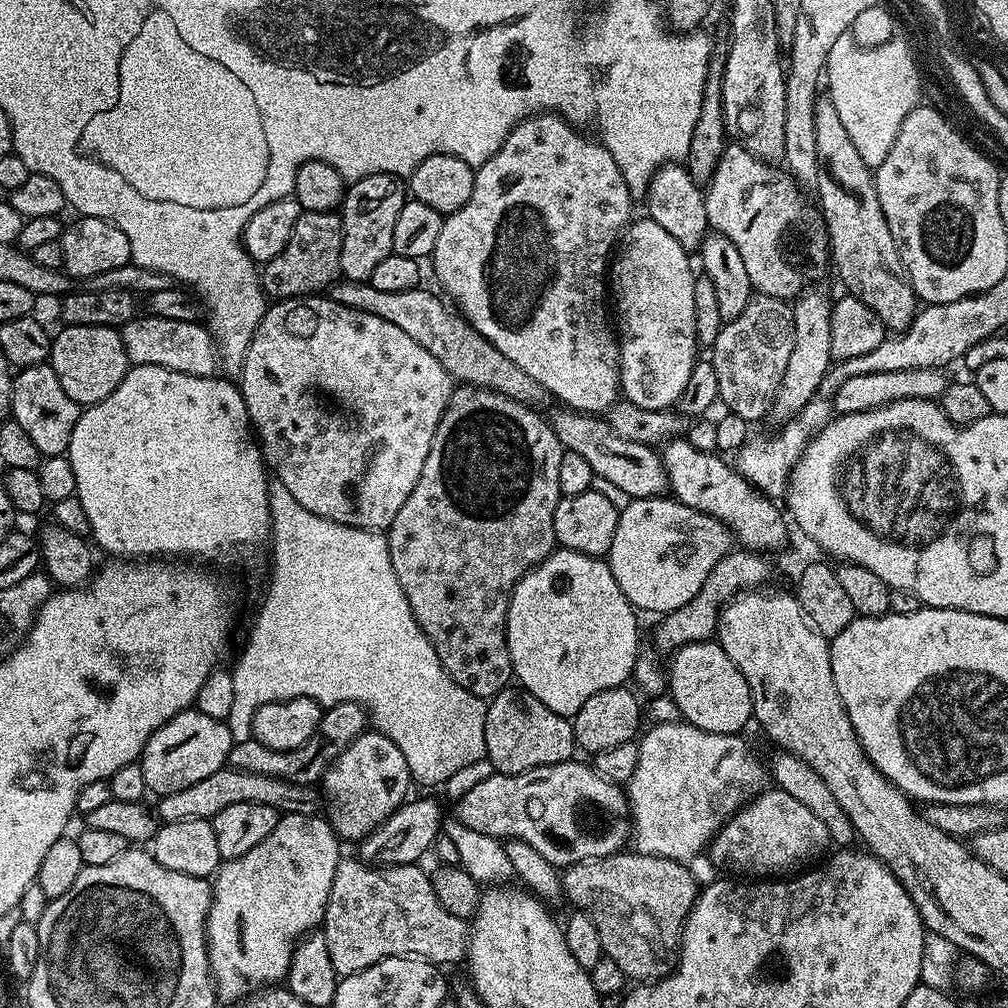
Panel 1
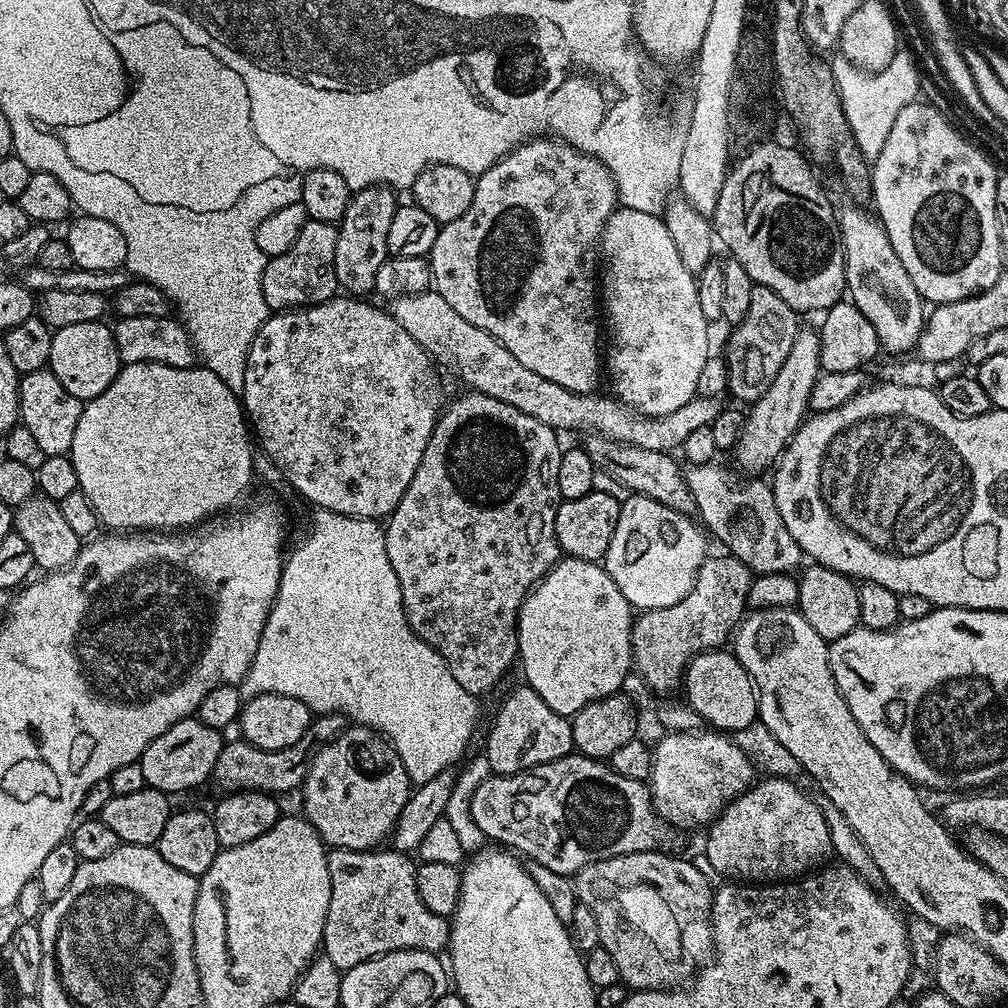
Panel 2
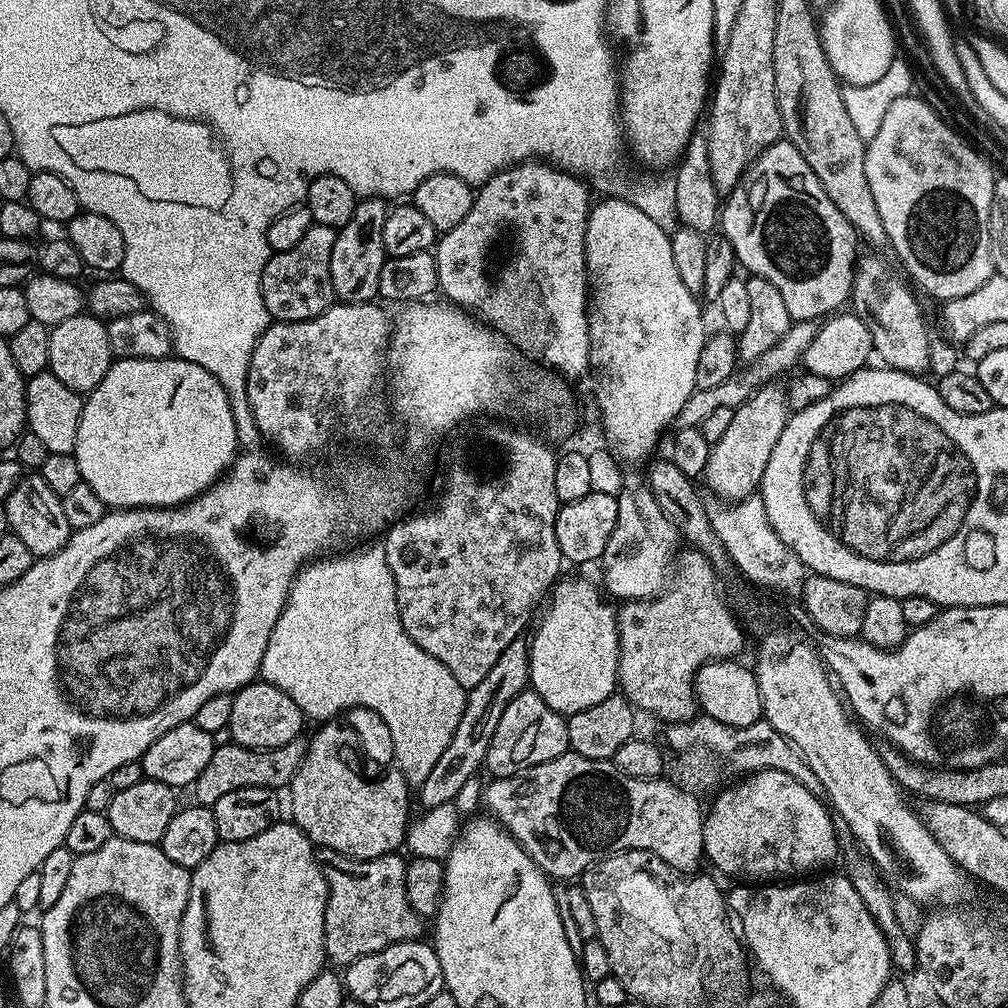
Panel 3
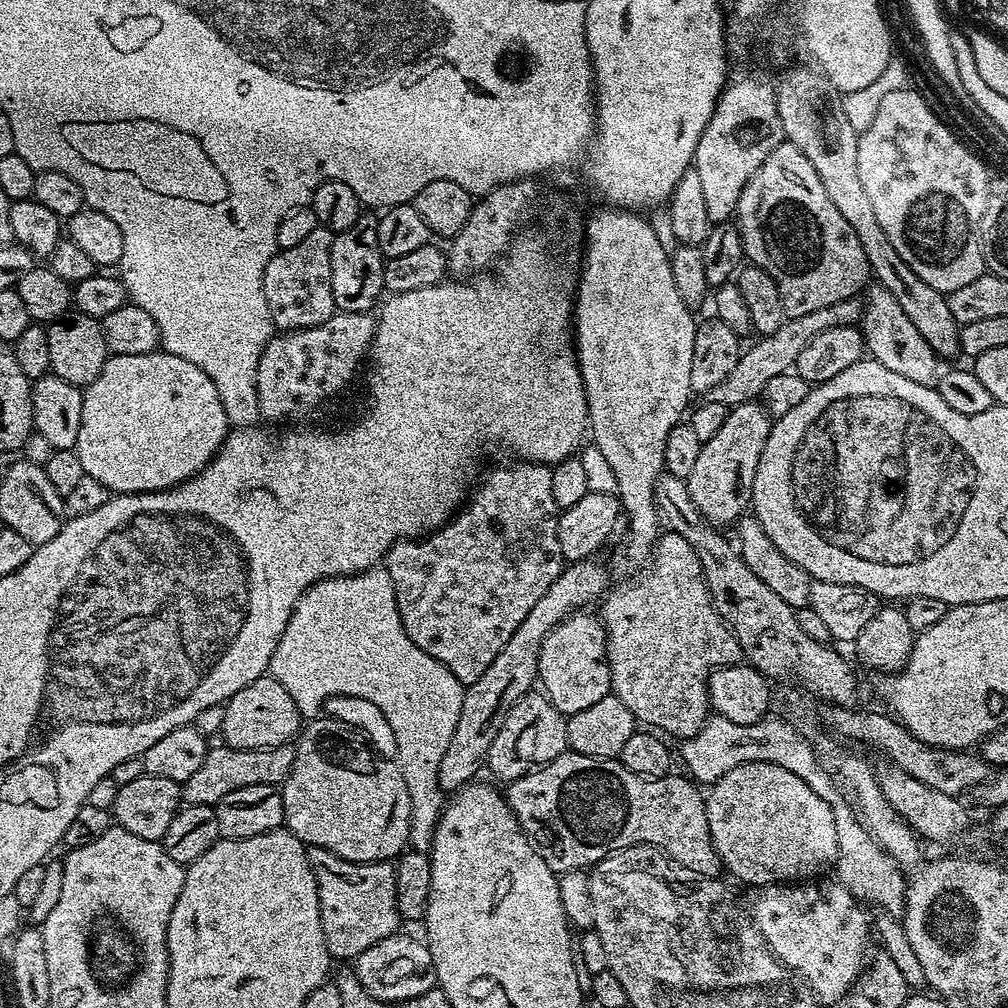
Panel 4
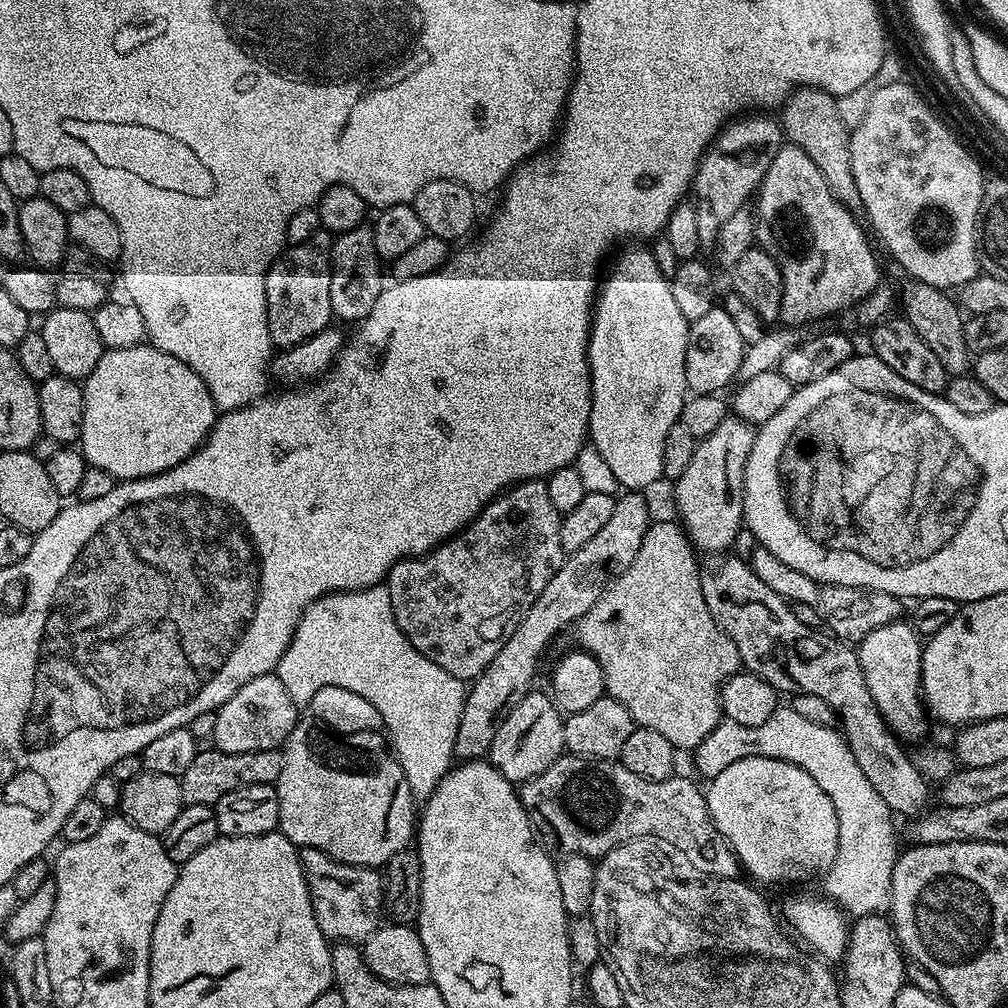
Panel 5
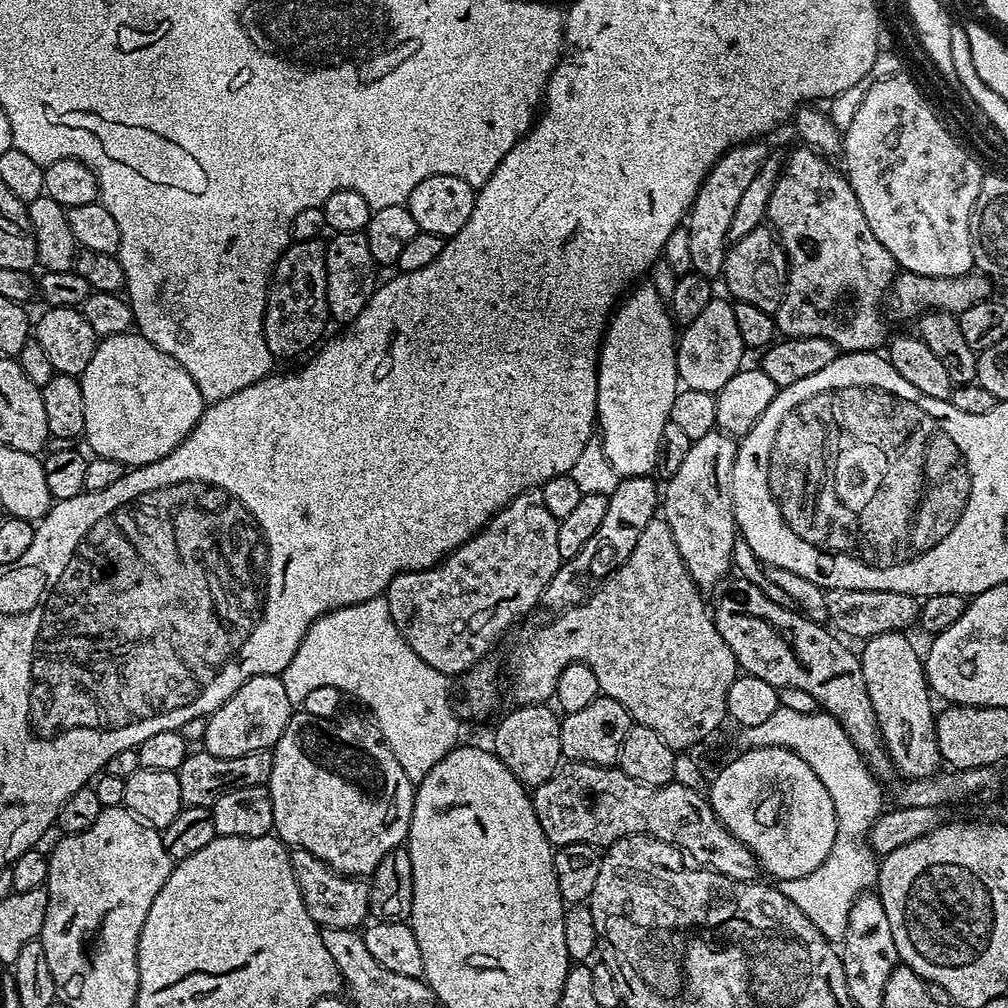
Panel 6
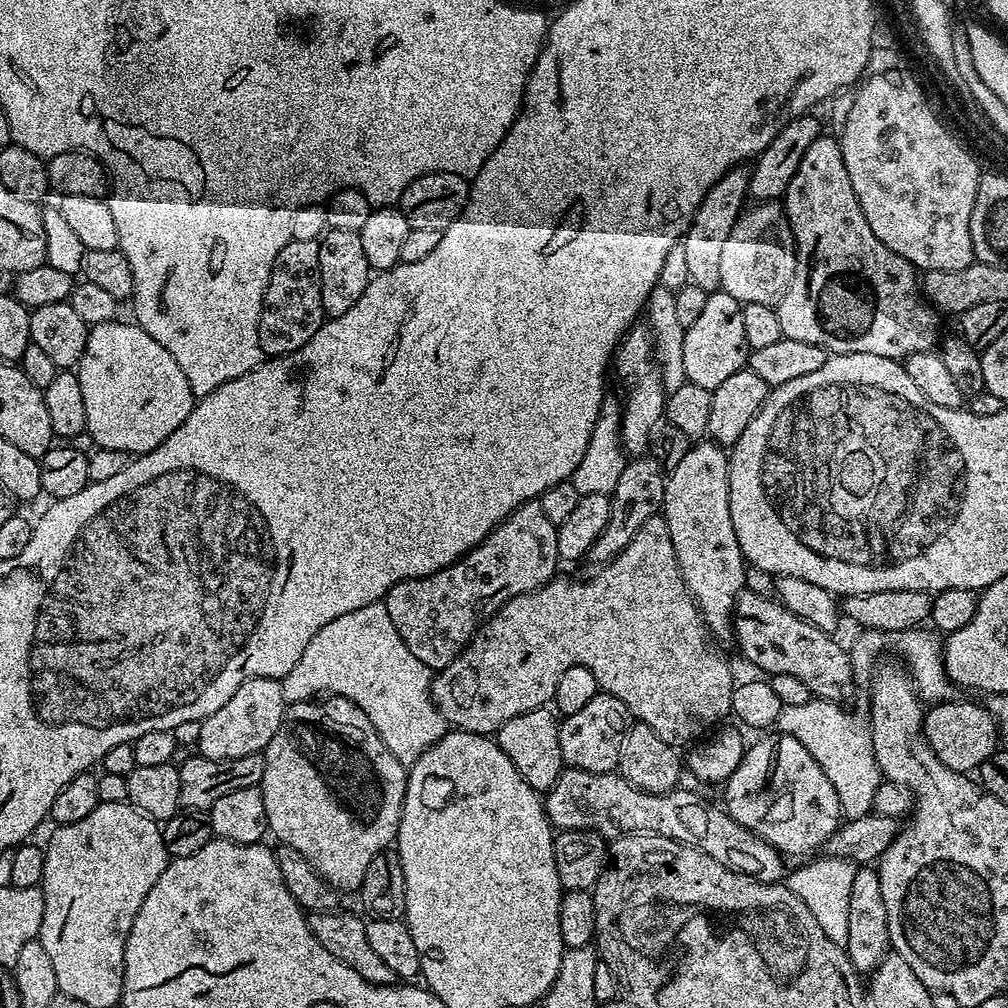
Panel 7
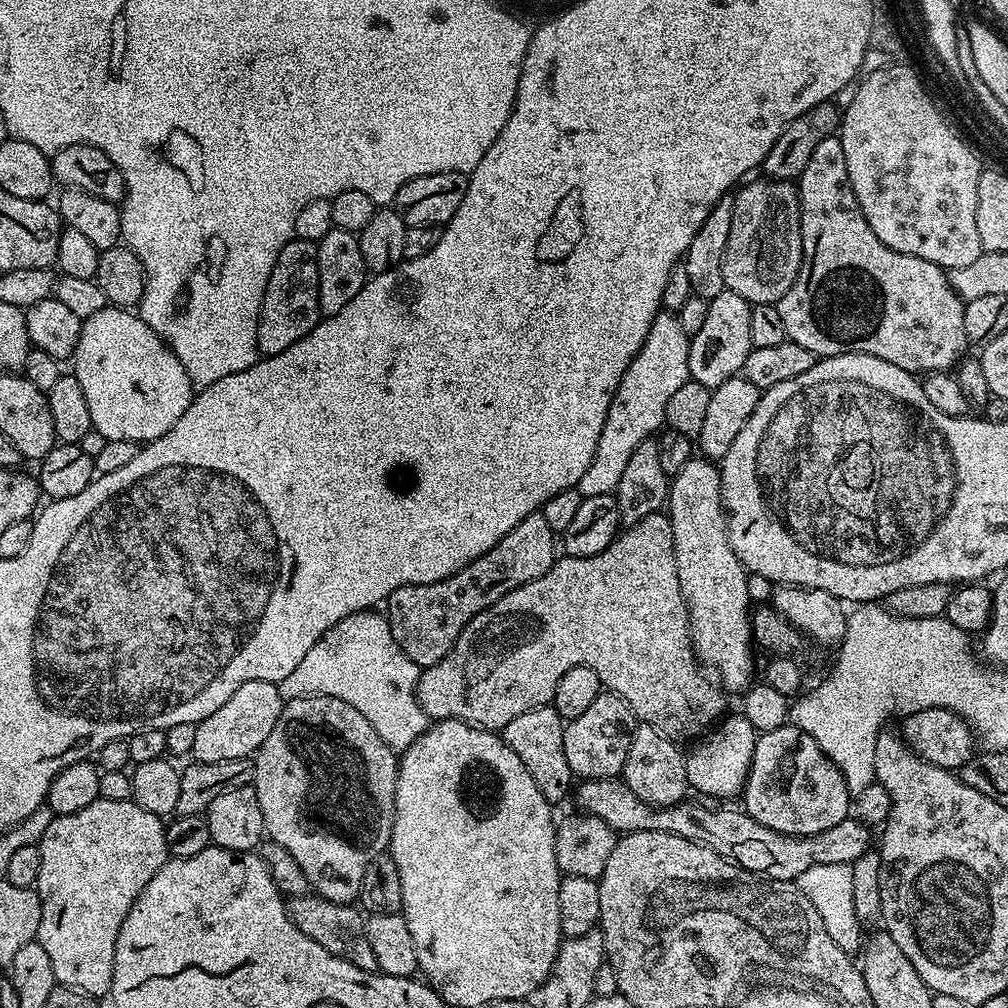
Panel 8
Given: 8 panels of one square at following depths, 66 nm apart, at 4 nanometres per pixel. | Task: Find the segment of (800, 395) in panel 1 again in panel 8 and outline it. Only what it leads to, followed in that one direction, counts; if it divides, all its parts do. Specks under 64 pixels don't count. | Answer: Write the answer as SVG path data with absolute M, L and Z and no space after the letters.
M694 458L682 466L677 476L671 477L666 515L672 523L678 586L688 608L688 627L692 629L696 658L705 669L716 671L715 679L725 693L743 693L754 680L749 573L730 546L728 518L720 497L720 470L713 461Z

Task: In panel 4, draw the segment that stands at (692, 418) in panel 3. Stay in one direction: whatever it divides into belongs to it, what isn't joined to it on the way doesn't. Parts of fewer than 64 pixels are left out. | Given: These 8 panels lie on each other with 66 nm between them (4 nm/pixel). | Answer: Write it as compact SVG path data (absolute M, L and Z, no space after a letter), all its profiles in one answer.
M855 295L850 299L843 299L841 302L834 302L830 306L811 311L809 314L785 319L784 324L778 330L768 336L759 337L758 342L749 349L747 347L741 353L738 358L738 366L734 366L734 370L730 370L730 375L723 382L718 382L718 386L714 386L714 390L706 393L706 399L710 402L722 402L729 406L755 401L771 380L795 369L798 354L811 339L816 338L823 331L834 329L837 326L855 327L864 317L865 303L863 297Z

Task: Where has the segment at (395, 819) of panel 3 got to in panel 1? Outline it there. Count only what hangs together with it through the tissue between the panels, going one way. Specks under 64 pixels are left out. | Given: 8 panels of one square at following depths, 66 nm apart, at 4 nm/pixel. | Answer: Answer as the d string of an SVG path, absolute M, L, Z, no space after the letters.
M365 730L349 748L336 753L335 760L324 771L323 784L324 792L322 788L322 796L323 799L324 796L328 799L326 819L331 824L332 829L336 831L336 835L344 842L348 842L348 840L353 840L353 842L363 840L379 824L386 822L386 818L390 818L390 814L394 814L397 808L405 803L410 796L410 793L408 793L410 777L406 766L406 758L402 755L402 750L398 750L398 746L394 746L394 742L390 742L390 738L386 738L382 733L375 730Z

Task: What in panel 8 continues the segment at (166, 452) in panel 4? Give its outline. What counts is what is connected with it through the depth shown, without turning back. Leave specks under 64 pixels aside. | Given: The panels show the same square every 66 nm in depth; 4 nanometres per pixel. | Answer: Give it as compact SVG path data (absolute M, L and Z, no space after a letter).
M105 306L98 310L96 316L82 321L80 337L76 352L70 357L71 371L78 378L82 390L88 396L86 403L90 409L92 431L101 441L106 440L135 440L147 442L162 438L182 414L190 406L194 389L186 370L182 370L182 362L169 350L164 339L135 311L126 308Z

